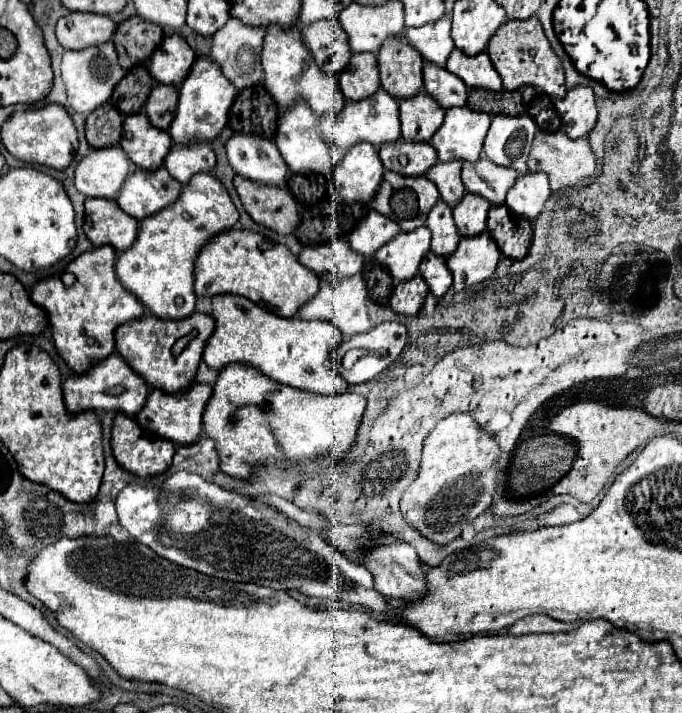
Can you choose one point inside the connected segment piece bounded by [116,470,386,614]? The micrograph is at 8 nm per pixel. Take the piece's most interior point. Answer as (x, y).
(191, 522)

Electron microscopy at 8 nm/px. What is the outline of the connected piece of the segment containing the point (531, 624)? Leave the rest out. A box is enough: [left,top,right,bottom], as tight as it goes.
[508,616,570,636]

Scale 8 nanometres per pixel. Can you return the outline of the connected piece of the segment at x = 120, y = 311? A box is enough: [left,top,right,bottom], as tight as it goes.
[30,246,144,374]

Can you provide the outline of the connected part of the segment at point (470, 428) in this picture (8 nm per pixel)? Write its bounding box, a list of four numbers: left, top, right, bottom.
[400,414,500,548]

